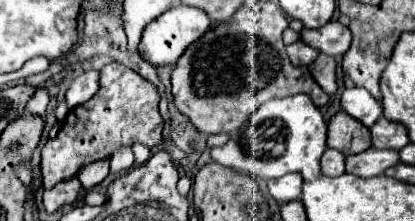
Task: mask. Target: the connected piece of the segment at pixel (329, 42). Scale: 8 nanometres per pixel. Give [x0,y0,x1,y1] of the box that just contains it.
[301,21,351,57]

